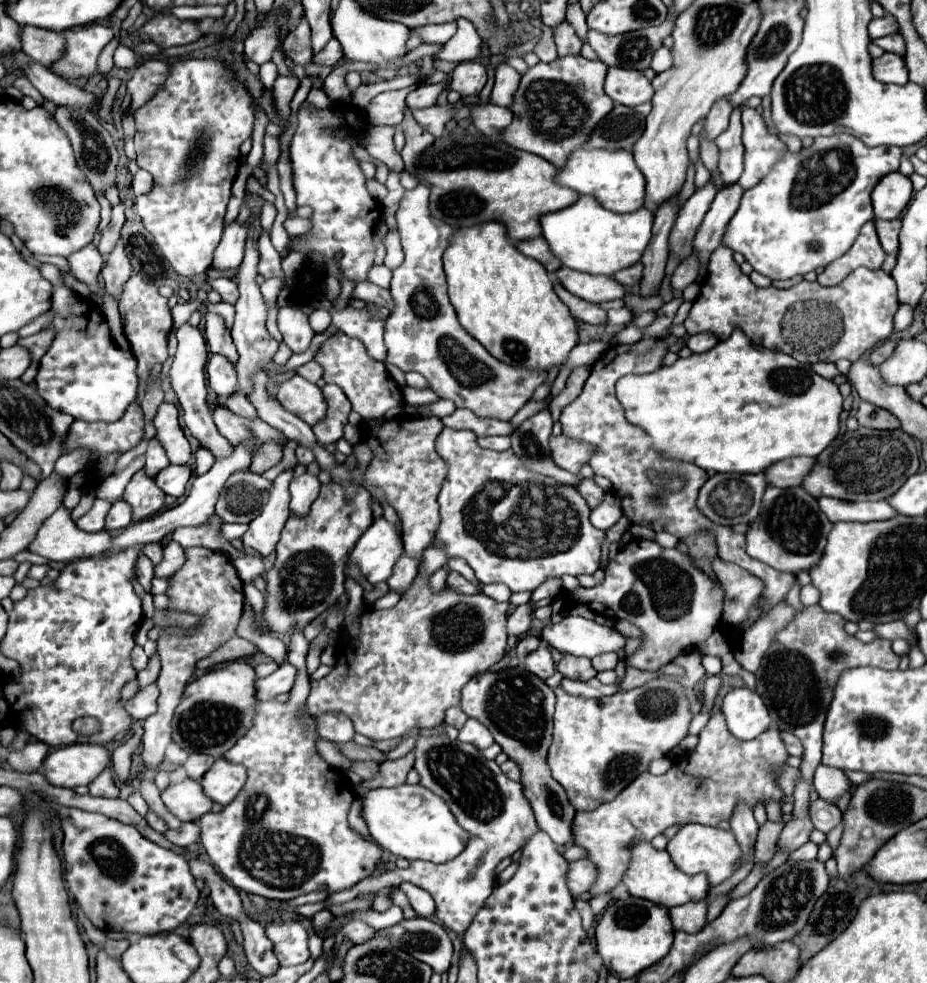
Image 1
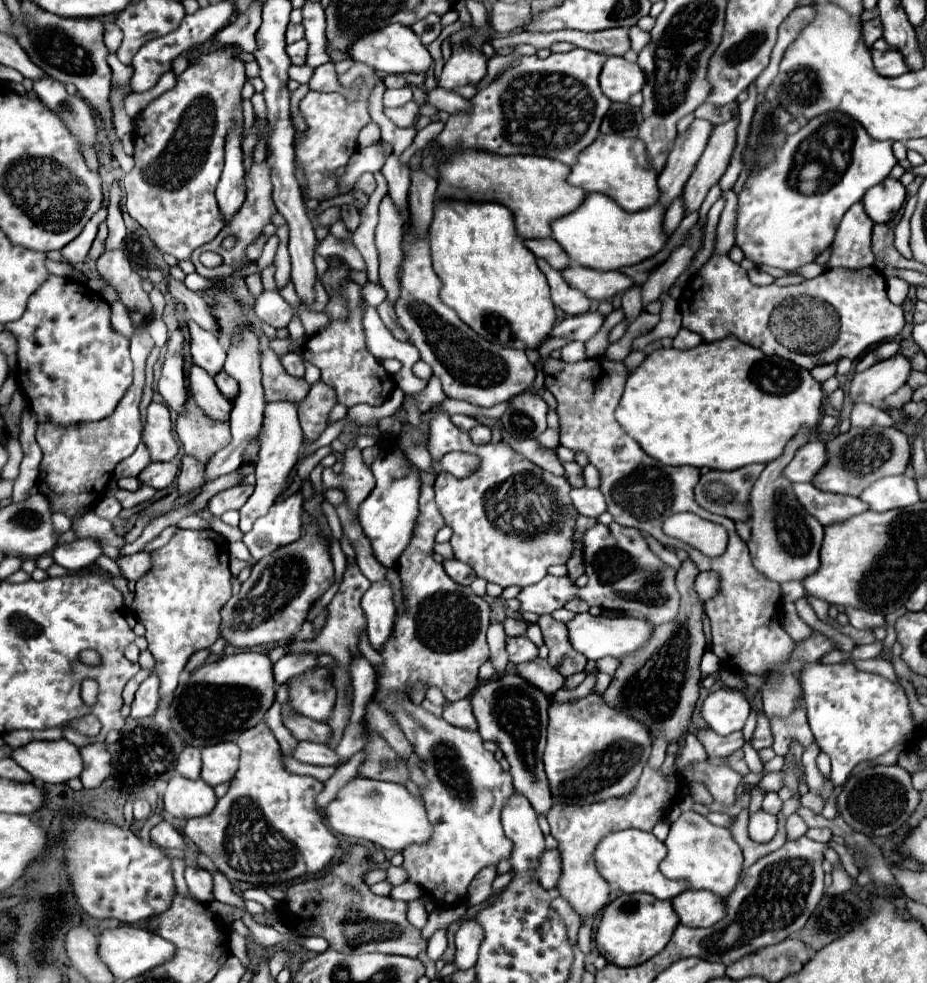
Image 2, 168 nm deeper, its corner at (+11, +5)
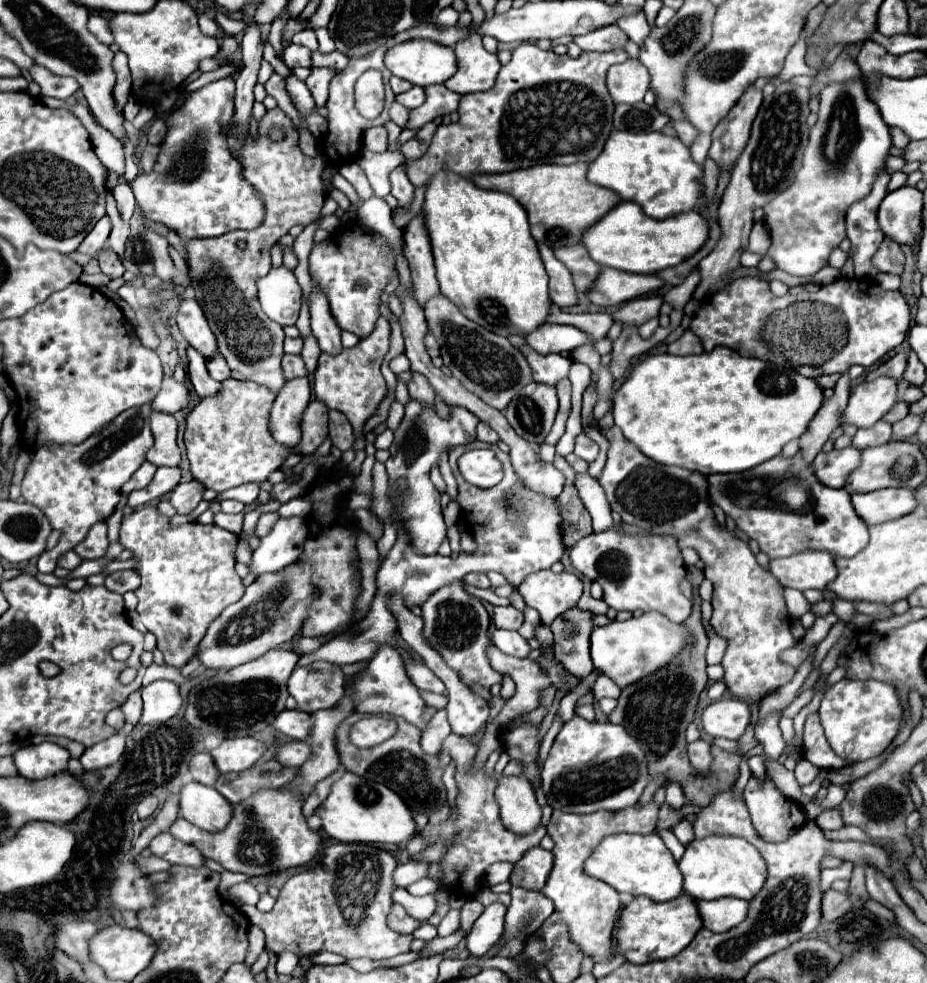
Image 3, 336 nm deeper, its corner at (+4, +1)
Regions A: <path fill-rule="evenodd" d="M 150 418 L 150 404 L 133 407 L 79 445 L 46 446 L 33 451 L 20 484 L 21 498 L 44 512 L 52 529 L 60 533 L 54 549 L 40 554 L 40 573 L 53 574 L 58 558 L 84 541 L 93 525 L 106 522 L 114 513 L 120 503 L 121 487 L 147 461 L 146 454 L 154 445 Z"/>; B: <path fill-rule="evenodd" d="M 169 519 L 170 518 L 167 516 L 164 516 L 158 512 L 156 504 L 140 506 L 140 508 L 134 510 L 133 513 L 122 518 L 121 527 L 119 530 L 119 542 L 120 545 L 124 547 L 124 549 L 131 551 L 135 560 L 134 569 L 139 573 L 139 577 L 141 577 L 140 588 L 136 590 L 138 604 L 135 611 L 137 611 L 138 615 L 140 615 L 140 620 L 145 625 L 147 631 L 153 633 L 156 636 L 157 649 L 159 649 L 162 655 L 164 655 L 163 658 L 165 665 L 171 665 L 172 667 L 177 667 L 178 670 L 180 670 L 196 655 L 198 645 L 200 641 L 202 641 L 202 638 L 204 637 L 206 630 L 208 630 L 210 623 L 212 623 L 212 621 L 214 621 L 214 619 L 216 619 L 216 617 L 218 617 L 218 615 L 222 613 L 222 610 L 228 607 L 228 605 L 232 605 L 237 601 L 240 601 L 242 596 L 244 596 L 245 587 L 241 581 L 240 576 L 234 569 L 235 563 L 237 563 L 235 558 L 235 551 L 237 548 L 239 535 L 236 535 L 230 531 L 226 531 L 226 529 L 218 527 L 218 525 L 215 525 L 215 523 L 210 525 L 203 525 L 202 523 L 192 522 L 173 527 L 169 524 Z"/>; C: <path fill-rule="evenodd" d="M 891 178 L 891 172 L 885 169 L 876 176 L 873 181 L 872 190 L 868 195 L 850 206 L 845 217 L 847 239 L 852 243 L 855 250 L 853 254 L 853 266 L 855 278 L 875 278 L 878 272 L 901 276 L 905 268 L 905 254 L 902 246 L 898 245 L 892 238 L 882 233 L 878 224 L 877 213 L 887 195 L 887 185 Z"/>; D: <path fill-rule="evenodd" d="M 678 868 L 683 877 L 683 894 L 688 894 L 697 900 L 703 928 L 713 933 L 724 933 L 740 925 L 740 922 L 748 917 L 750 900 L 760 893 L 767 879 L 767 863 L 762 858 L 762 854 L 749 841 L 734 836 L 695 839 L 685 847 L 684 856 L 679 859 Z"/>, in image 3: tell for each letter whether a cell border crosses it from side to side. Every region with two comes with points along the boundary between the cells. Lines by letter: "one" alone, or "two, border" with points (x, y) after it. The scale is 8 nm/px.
A: one
B: one
C: two, border (884, 235), (870, 259), (870, 262), (878, 271)
D: two, border (697, 901), (703, 899), (711, 900), (721, 896), (736, 896), (749, 901)

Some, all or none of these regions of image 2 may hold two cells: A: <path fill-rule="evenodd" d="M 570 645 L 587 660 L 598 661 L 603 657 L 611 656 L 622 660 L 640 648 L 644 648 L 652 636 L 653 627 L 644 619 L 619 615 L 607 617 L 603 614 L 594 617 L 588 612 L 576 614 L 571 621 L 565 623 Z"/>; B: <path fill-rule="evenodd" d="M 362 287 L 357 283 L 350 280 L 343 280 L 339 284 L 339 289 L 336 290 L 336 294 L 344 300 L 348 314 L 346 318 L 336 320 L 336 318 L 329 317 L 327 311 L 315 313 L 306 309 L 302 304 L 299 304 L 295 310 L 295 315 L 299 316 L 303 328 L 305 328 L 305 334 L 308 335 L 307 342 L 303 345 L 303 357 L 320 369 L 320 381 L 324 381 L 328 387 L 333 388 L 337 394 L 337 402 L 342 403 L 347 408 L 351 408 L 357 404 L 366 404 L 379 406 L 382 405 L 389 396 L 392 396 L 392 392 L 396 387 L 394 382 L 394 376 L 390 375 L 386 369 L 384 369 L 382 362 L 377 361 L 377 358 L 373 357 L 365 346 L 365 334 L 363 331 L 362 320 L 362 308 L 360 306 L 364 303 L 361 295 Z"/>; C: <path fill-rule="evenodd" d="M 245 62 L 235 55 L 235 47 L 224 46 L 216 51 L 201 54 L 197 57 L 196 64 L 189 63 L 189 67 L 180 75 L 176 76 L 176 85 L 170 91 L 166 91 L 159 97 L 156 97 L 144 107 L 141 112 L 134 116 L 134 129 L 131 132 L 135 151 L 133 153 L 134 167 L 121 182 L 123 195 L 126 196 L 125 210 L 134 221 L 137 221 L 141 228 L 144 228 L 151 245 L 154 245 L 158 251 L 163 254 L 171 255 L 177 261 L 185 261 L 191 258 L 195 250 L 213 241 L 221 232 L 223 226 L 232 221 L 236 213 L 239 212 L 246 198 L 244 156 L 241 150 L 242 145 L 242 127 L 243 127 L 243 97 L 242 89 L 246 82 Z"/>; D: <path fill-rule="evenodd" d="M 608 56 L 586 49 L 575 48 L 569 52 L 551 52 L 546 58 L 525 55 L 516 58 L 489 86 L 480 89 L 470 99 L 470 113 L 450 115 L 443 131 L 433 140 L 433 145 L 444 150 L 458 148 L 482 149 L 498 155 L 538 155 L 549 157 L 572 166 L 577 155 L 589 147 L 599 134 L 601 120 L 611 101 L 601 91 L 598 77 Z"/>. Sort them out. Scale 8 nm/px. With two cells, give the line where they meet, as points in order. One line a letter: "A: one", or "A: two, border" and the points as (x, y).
A: one
B: two, border (329, 317), (328, 322), (322, 328), (308, 336)
C: two, border (241, 128), (235, 127), (226, 136), (223, 168), (215, 188), (215, 198), (224, 225)
D: one

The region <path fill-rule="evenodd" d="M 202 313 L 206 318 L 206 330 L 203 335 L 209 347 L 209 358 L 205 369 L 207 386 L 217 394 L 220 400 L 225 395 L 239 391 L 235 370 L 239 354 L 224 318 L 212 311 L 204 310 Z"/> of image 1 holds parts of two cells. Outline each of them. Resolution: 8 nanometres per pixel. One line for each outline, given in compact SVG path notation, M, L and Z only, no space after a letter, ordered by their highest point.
M204 310L202 313L206 318L206 330L204 330L203 335L207 340L209 353L223 354L228 359L231 359L231 362L235 365L237 359L239 359L239 354L237 354L231 331L226 327L224 318L212 311Z
M209 353L205 375L207 386L217 394L219 400L225 395L239 391L235 365L223 354Z

